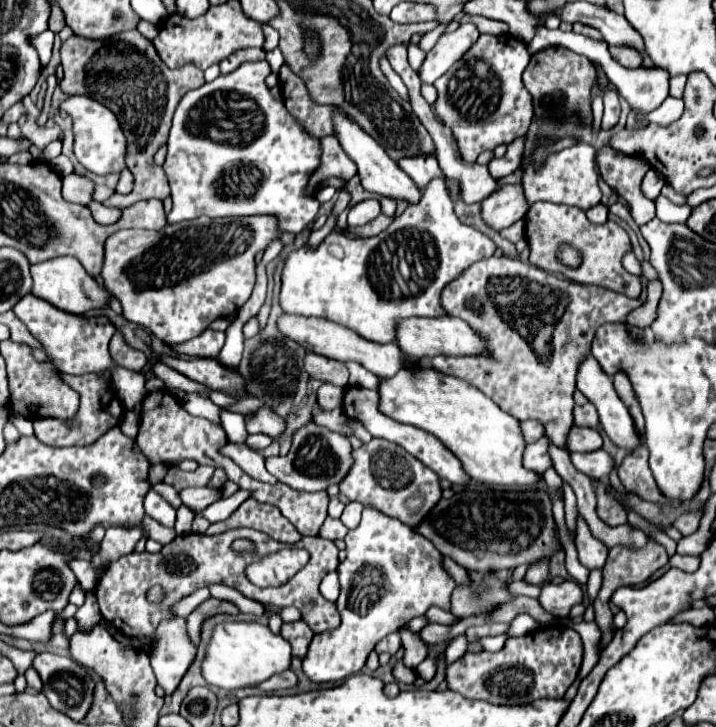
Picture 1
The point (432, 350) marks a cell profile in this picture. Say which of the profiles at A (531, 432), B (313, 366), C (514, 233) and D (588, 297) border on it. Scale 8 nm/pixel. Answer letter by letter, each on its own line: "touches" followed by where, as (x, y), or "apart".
A: apart
B: apart
C: apart
D: touches (473, 330)

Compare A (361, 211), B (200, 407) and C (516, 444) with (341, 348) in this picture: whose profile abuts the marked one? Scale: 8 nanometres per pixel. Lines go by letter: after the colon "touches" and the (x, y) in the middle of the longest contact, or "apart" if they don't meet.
A: apart
B: apart
C: touches (396, 372)

